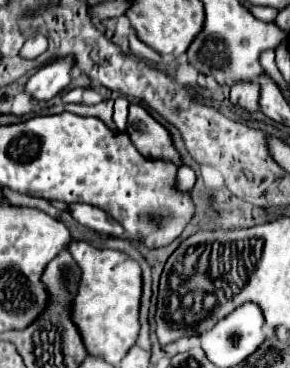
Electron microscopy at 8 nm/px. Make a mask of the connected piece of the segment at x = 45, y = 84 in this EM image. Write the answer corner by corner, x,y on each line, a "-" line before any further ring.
64,55
58,57
56,61
50,61
46,65
42,65
28,81
26,91
36,97
38,101
48,101
52,97
56,97
60,91
64,91
72,77
70,71
76,65
76,57
74,55

